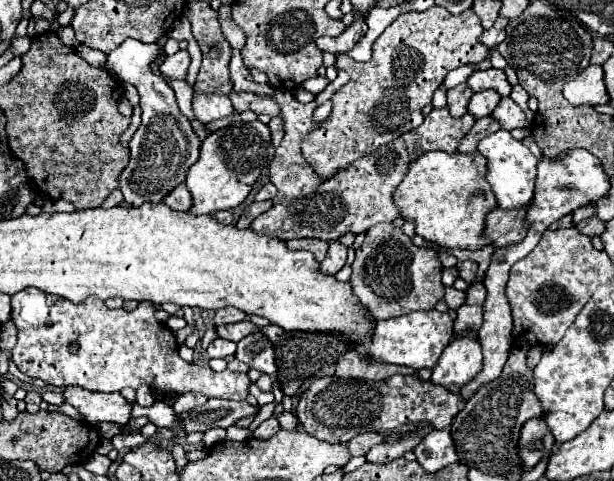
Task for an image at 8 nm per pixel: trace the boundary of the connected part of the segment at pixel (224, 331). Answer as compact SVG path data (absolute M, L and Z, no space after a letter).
M249 320L247 322L237 322L237 324L227 324L227 326L217 326L215 332L219 338L225 338L225 340L233 340L233 342L239 342L245 334L251 334L253 330L257 330L257 326L253 326Z

